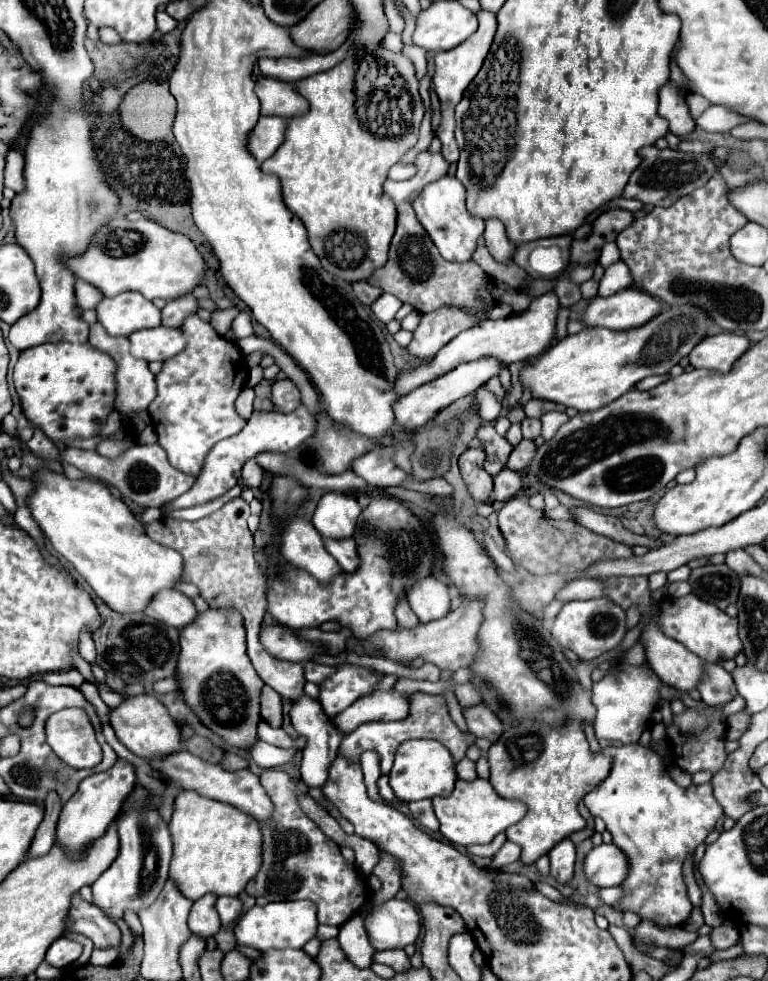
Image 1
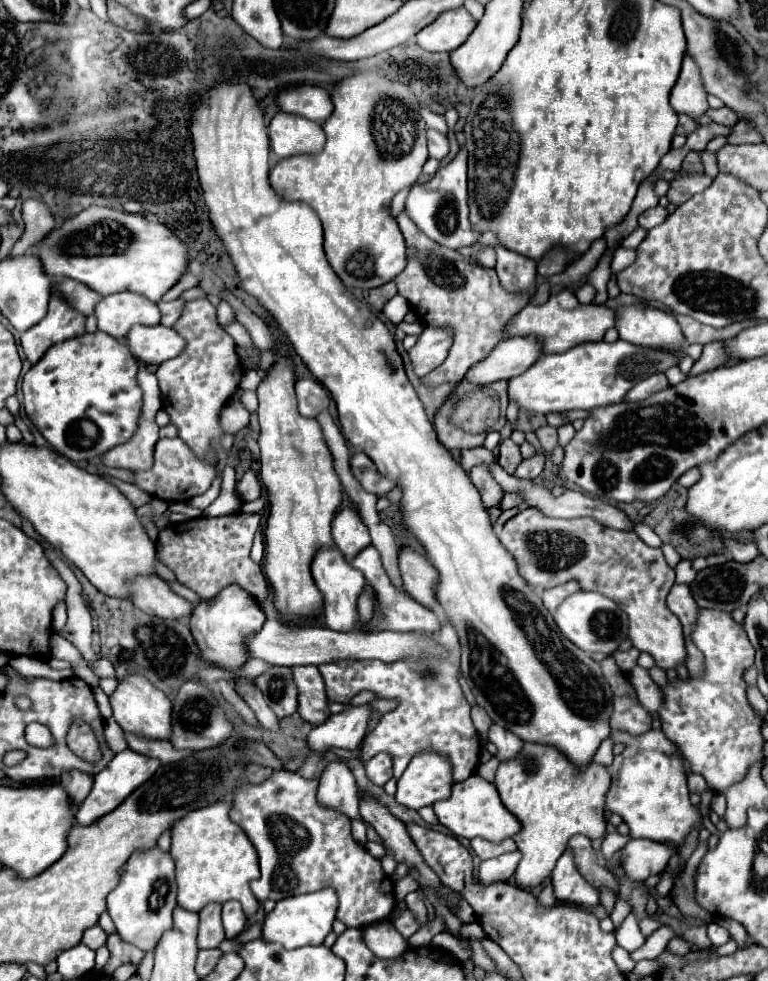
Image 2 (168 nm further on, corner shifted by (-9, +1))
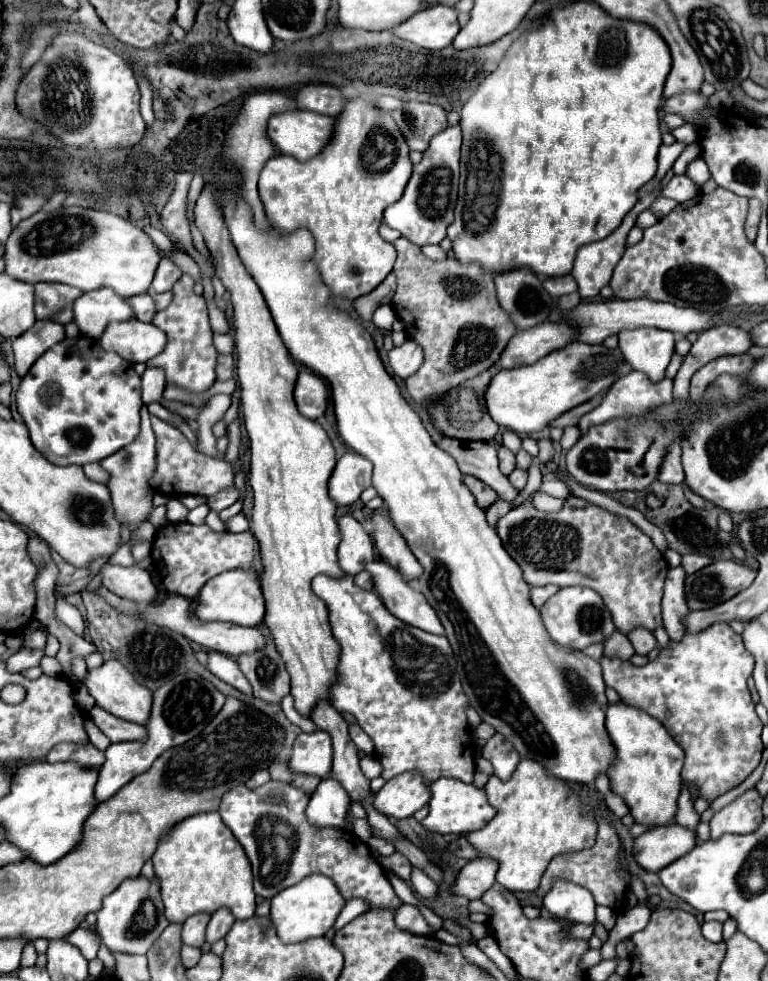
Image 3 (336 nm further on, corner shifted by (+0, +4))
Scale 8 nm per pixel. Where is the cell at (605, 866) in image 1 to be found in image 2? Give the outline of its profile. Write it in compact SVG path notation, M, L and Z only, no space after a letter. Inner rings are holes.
M630 840L622 850L622 866L630 880L646 880L652 874L662 874L674 846L654 840Z

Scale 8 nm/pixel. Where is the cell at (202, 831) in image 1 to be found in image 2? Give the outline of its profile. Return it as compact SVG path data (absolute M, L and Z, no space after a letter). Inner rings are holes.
M222 800L202 810L192 810L172 826L170 856L176 864L178 906L190 912L200 912L206 904L238 900L246 916L256 914L260 902L250 890L250 882L260 878L258 854L244 830L228 816L230 802Z

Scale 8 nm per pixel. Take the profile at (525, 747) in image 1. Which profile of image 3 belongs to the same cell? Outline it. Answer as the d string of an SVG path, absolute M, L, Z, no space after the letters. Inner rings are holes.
M521 759L509 781L491 775L485 791L497 815L467 839L481 857L499 861L499 883L509 891L535 891L555 855L589 849L595 843L597 819L593 811L603 803L603 795L589 785L549 777L537 761ZM585 807L591 811L585 813Z

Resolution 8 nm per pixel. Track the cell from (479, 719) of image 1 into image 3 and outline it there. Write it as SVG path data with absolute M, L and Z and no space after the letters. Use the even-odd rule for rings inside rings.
M495 733L483 747L483 757L487 761L491 761L493 769L495 769L495 775L503 781L507 781L511 777L511 773L515 771L517 763L519 763L519 755L517 755L517 749L513 749L513 745L501 735L501 733Z

